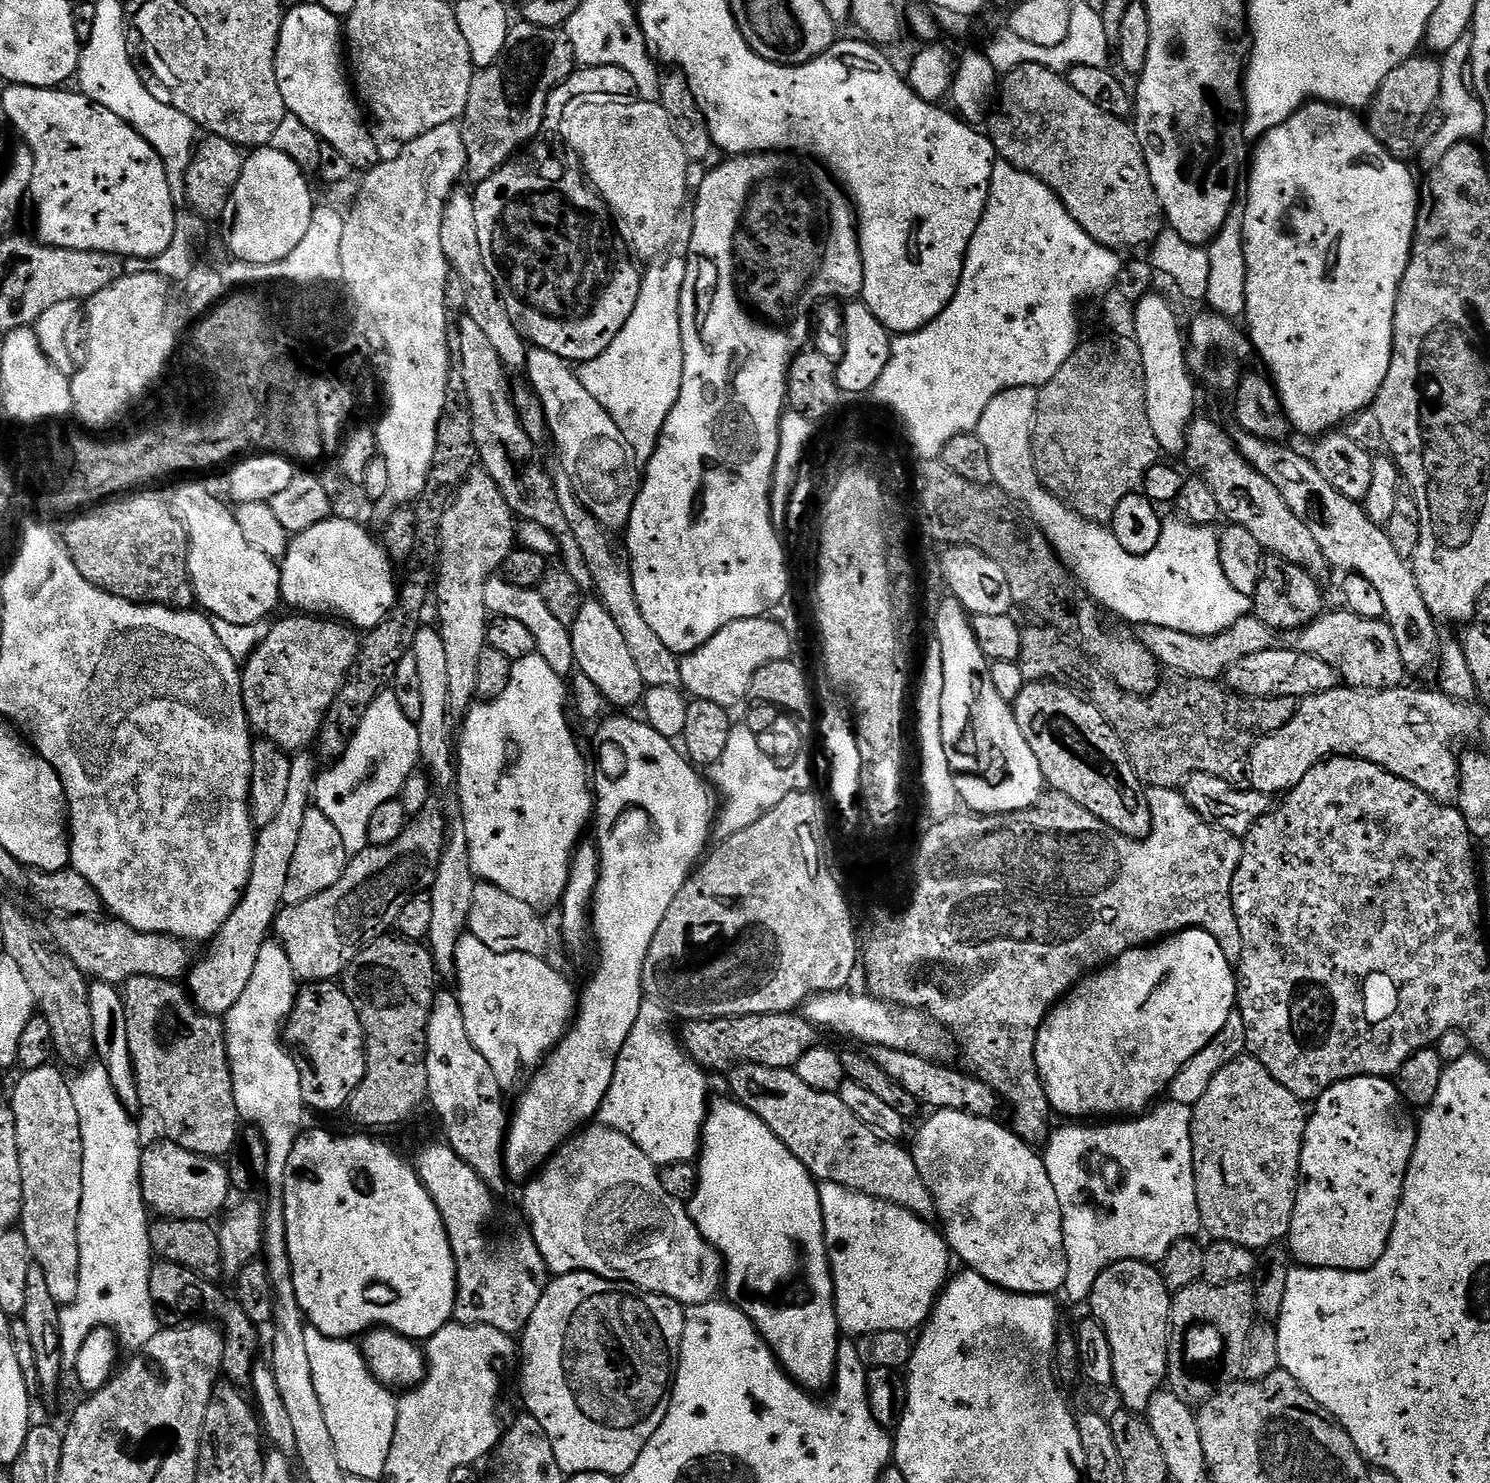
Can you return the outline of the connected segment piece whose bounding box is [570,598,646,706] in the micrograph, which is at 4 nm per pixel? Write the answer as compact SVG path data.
M587 599L578 618L570 626L571 642L574 645L574 656L579 673L587 680L594 682L609 705L632 706L643 699L646 685L626 641L619 632L614 618L610 616L603 603L599 600Z

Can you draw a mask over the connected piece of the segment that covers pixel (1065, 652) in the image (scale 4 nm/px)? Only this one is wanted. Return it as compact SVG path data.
M1036 622L1033 628L1022 631L1022 650L1018 661L1025 681L1051 680L1076 692L1083 700L1089 700L1110 722L1110 726L1122 738L1128 760L1141 784L1152 787L1176 788L1194 773L1213 774L1236 788L1249 785L1249 755L1262 736L1277 732L1296 713L1298 702L1292 698L1249 698L1213 680L1190 678L1177 669L1163 669L1160 687L1148 697L1135 696L1118 686L1094 666L1092 659L1075 644L1064 639L1055 628Z

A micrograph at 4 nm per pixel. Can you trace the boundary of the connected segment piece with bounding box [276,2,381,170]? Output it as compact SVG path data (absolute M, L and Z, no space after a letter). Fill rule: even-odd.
M305 2L297 8L287 9L278 38L276 77L278 90L282 90L285 109L291 115L297 116L302 126L306 126L320 141L334 146L352 164L353 169L367 170L381 163L369 121L362 111L361 101L354 95L354 88L346 71L346 40L342 35L341 17L335 16L330 10L324 10L315 2Z

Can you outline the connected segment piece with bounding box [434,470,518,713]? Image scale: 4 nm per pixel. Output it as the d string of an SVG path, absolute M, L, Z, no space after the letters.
M473 470L468 473L468 477L465 478L463 484L457 489L456 495L447 504L444 509L444 517L440 523L440 534L438 537L438 557L440 556L440 572L438 568L438 575L434 580L434 612L440 615L440 624L438 623L438 631L442 638L442 642L446 646L447 657L447 677L450 678L449 688L449 702L451 704L451 711L453 713L463 713L465 710L472 707L474 701L477 699L476 687L478 686L478 658L482 658L482 650L488 647L488 626L490 623L490 613L486 602L486 582L493 574L499 573L504 567L506 558L510 555L514 545L518 540L518 524L514 519L510 506L506 506L506 498L502 498L502 494L498 490L496 483L489 478L488 473L483 470Z

